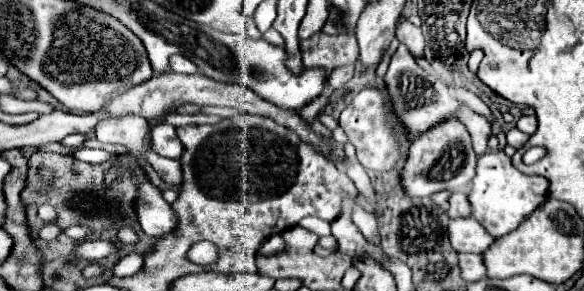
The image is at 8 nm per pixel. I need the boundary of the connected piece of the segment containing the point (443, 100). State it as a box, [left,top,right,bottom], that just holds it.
[384,44,490,156]

